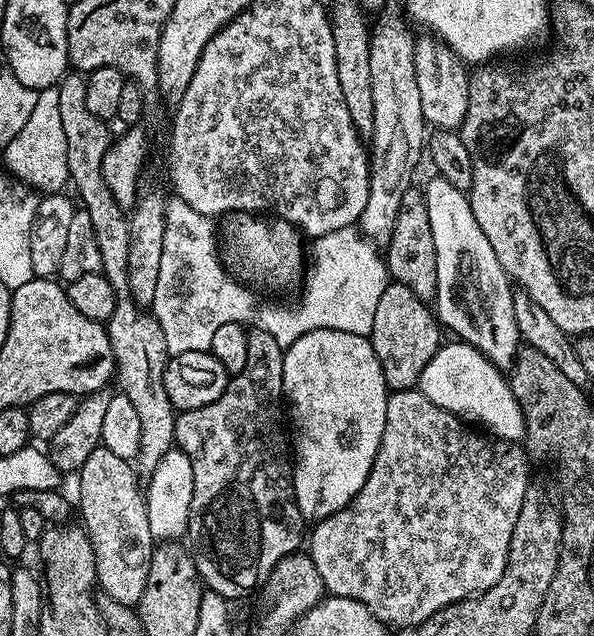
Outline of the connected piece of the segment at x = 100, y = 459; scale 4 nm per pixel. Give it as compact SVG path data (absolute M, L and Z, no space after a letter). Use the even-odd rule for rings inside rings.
M99 446L87 461L83 461L79 472L81 478L81 519L80 522L89 534L89 540L95 553L95 569L97 570L97 585L102 592L132 607L143 597L143 589L147 589L147 573L151 565L151 557L155 540L148 525L148 509L143 487L137 484L139 478L134 464L123 457L115 457L111 449Z

